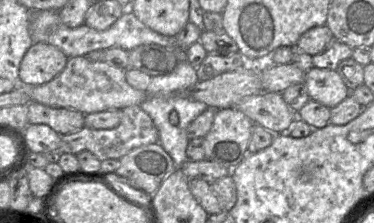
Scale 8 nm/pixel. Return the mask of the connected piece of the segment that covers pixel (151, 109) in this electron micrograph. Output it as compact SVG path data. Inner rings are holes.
M180 60L171 73L152 77L151 83L145 91L147 98L140 105L151 117L159 133L159 143L171 156L176 168L181 167L188 160L186 149L190 140L187 133L189 124L209 108L205 103L184 95L184 92L198 81L196 68L187 60Z

